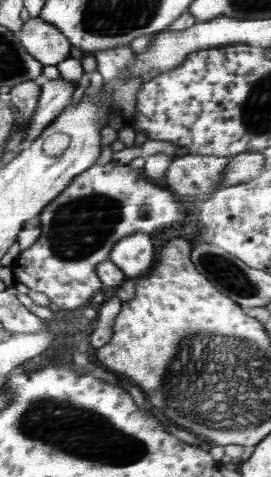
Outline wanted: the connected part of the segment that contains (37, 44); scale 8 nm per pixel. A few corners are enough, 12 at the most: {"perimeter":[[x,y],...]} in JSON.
{"perimeter":[[39,17],[17,37],[43,66],[69,58],[69,38]]}

